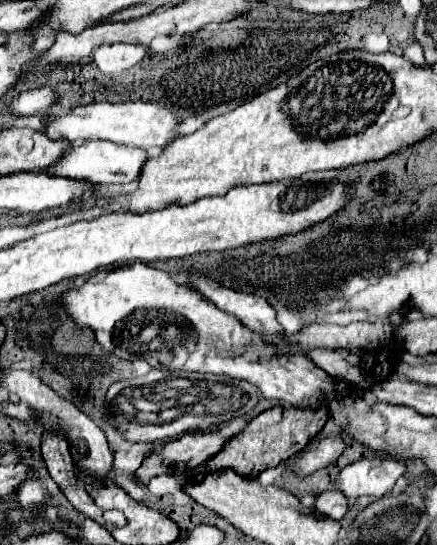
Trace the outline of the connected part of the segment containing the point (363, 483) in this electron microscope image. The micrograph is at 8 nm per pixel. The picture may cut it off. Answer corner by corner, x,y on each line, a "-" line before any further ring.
361,459
347,465
335,481
335,489
347,499
383,497
405,473
405,463
395,459

